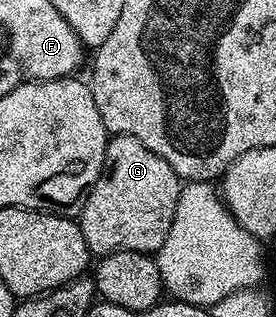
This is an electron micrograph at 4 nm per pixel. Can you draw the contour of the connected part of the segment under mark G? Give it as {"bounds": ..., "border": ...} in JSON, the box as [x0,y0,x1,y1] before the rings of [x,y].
{"bounds":[79,135,182,258],"border":[[[131,135],[110,136],[105,146],[105,168],[79,210],[79,224],[90,254],[98,258],[119,251],[156,254],[171,231],[182,184],[171,163],[155,155],[151,147],[143,147]]]}

